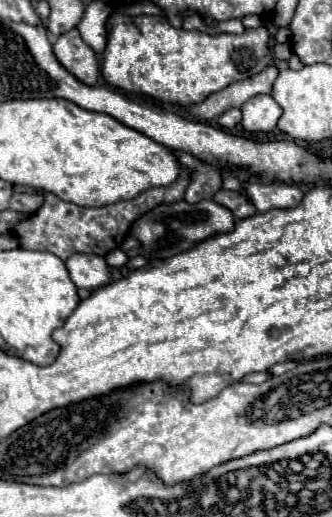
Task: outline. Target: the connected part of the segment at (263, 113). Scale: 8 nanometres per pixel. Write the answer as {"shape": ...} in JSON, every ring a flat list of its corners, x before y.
{"shape":[[263,94,245,102,241,106,241,112,243,112,243,128,247,132,273,132,283,110,273,100,273,96]]}

